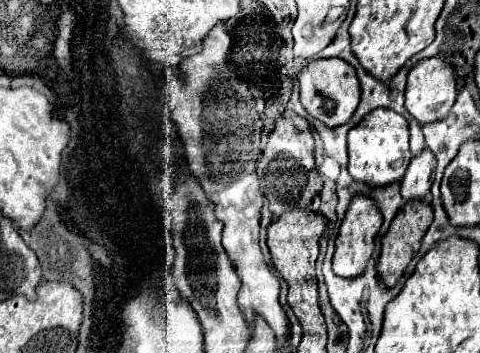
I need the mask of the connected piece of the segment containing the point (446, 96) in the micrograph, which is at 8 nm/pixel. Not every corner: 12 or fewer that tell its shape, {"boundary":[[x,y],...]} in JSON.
{"boundary":[[452,61],[410,69],[406,107],[420,125],[446,117],[456,101]]}

